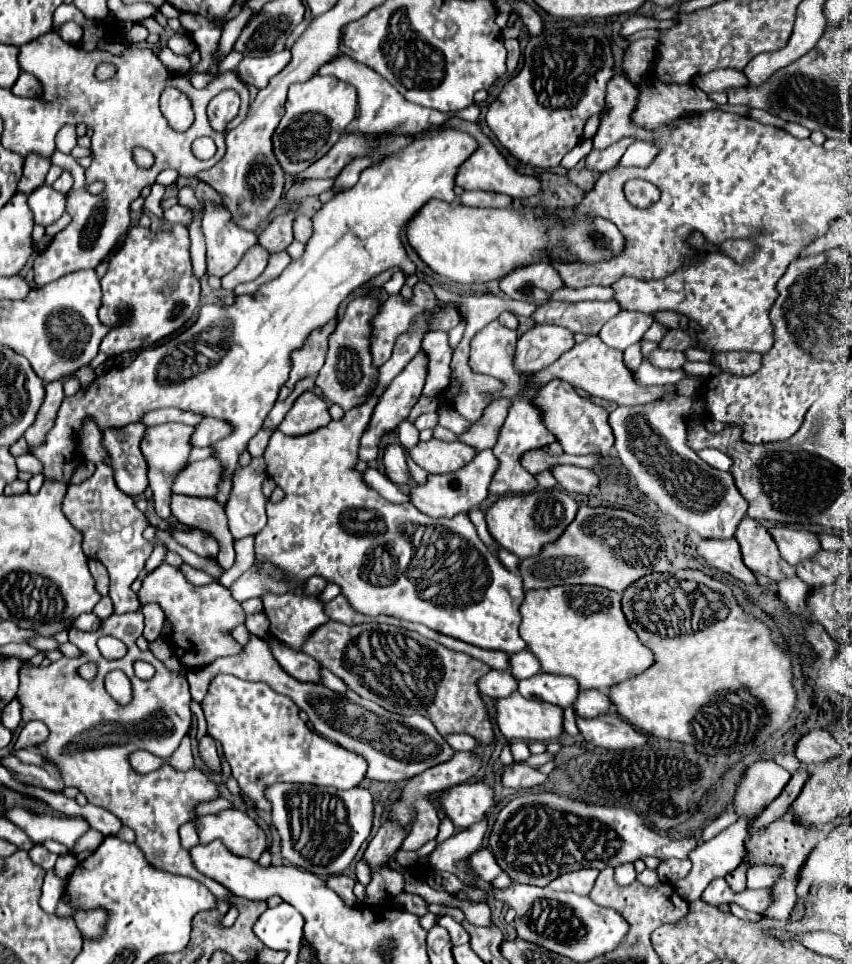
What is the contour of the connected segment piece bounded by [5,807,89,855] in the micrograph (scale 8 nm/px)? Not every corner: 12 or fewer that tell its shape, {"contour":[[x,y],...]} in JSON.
{"contour":[[21,807],[5,817],[41,844],[55,839],[73,855],[75,841],[89,829],[83,817],[33,815]]}

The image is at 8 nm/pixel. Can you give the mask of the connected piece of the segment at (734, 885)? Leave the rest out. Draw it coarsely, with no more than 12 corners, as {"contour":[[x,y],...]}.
{"contour":[[749,851],[745,863],[725,877],[733,891],[745,889],[745,873],[751,867]]}

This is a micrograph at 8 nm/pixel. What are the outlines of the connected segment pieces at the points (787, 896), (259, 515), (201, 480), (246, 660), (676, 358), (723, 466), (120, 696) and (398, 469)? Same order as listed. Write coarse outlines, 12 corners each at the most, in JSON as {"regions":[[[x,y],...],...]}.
{"regions":[[[777,821],[751,837],[753,865],[785,867],[765,915],[789,919],[813,827]],[[263,457],[237,467],[227,501],[235,541],[267,523]],[[189,463],[177,475],[173,493],[215,497],[223,463]],[[255,635],[187,675],[193,701],[229,673],[265,681],[319,735],[403,781],[455,753],[425,715],[293,679]],[[655,349],[649,357],[655,367],[682,368],[687,361],[681,351]],[[703,449],[699,455],[707,465],[729,471],[731,459],[717,449]],[[123,671],[105,677],[107,693],[127,705],[133,697],[131,681]],[[389,445],[383,455],[387,477],[397,485],[409,479],[405,449]]]}

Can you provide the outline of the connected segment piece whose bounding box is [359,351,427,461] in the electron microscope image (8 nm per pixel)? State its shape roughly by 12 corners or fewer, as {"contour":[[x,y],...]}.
{"contour":[[427,357],[413,361],[379,395],[361,435],[359,459],[379,457],[379,441],[397,429],[421,397]]}

